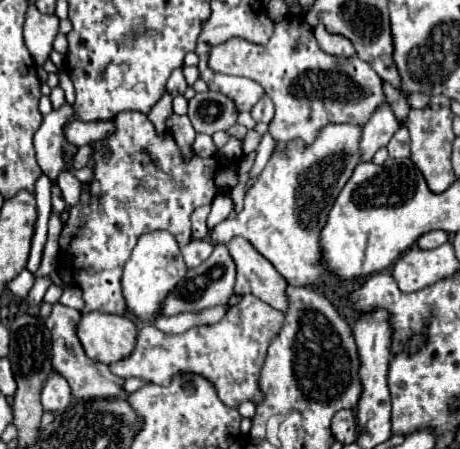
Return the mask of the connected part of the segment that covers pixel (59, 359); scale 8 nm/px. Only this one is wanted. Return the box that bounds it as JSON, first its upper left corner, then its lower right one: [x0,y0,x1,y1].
[46,302,124,400]

